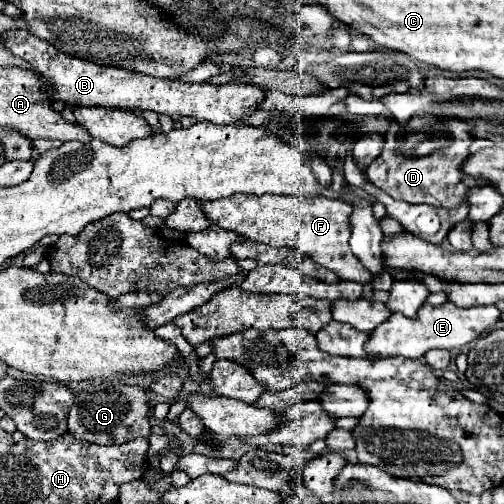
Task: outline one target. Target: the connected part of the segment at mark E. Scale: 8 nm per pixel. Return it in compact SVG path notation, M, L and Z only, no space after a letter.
M452 302L442 306L424 306L418 310L414 318L406 318L402 314L392 314L388 322L376 326L370 332L366 342L366 354L370 358L388 358L388 356L402 356L402 358L422 358L432 348L446 348L458 350L490 330L500 318L500 310L496 306L474 306L474 308L458 308Z

